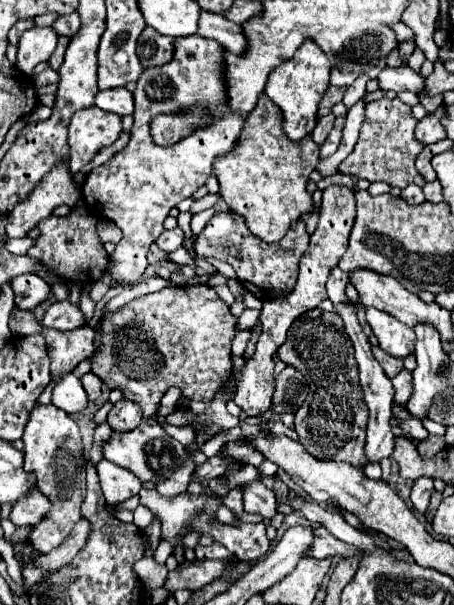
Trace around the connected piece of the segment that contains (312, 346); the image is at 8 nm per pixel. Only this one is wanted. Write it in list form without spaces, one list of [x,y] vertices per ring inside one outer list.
[[[320,308],[308,310],[288,330],[286,342],[278,348],[278,358],[300,370],[310,386],[310,394],[296,410],[294,428],[304,448],[320,460],[340,460],[356,468],[366,464],[364,442],[368,424],[368,406],[364,406],[356,358],[352,358],[352,340],[336,312]]]

